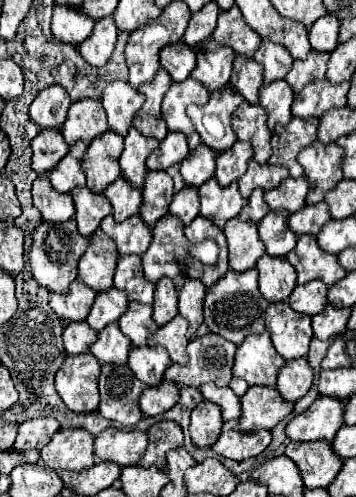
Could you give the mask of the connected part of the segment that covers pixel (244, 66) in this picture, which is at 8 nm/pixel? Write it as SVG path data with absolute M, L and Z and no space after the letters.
M236 57L232 87L236 87L250 105L258 103L258 91L262 87L262 67L254 59Z

